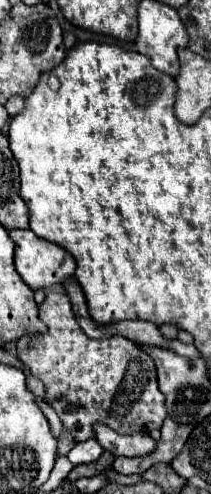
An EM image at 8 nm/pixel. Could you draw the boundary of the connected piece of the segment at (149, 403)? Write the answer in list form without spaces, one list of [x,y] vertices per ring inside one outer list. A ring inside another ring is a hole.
[[[47,293],[45,301],[39,305],[39,319],[47,325],[47,333],[23,335],[17,341],[17,357],[29,367],[35,377],[45,383],[49,405],[57,411],[61,423],[77,441],[93,437],[95,423],[115,427],[117,433],[149,433],[151,429],[159,429],[163,425],[167,409],[165,397],[157,387],[155,361],[145,349],[141,349],[139,343],[133,343],[119,335],[109,339],[89,339],[79,327],[71,309],[71,301],[65,293]]]

